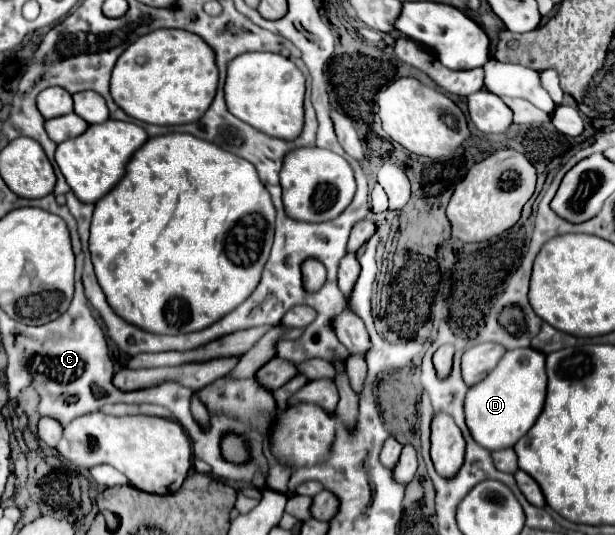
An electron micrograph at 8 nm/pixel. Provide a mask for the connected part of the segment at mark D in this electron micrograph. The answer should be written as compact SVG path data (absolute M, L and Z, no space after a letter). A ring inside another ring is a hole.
M535 348L509 350L493 372L479 384L471 386L465 398L465 418L471 436L487 450L513 448L525 432L535 424L547 394L545 354Z

